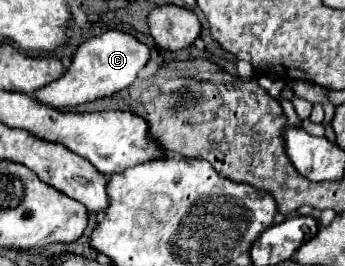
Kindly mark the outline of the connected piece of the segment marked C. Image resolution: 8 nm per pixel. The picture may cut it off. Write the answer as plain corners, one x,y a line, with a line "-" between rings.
108,29
102,35
86,39
76,55
64,77
48,83
44,89
36,93
36,99
44,105
62,109
62,107
74,107
86,101
94,101
100,97
108,97
120,89
130,87
138,73
146,67
150,61
150,47
142,41
138,41
134,35
120,31
120,29

